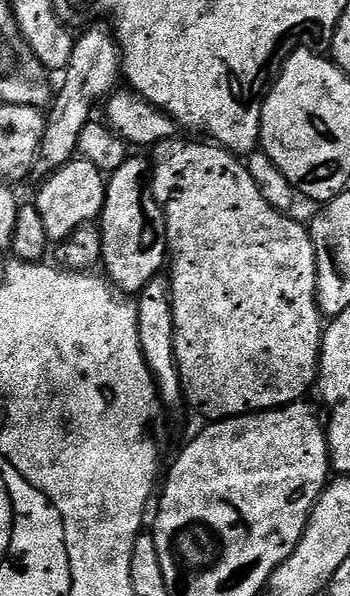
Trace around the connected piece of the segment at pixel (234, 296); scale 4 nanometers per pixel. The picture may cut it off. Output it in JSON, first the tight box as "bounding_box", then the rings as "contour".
{"bounding_box":[152,137,324,421],"contour":[[[182,137],[166,139],[163,143],[157,144],[153,148],[152,154],[152,190],[154,200],[159,207],[166,212],[166,246],[168,248],[168,278],[170,281],[170,300],[172,301],[172,317],[174,318],[174,348],[176,349],[176,361],[178,362],[178,372],[182,378],[182,394],[185,402],[190,403],[206,418],[206,421],[217,421],[220,419],[234,419],[237,415],[254,415],[258,411],[275,411],[277,407],[287,407],[290,403],[296,403],[307,398],[306,394],[311,394],[312,388],[318,381],[318,359],[322,355],[322,336],[324,334],[324,316],[318,307],[318,270],[316,269],[316,253],[310,240],[309,230],[302,227],[294,219],[289,219],[286,215],[281,215],[268,200],[262,196],[262,191],[258,188],[256,180],[250,176],[250,171],[245,167],[243,160],[239,156],[229,152],[225,147],[219,147],[213,142],[206,143],[185,143]]]}

